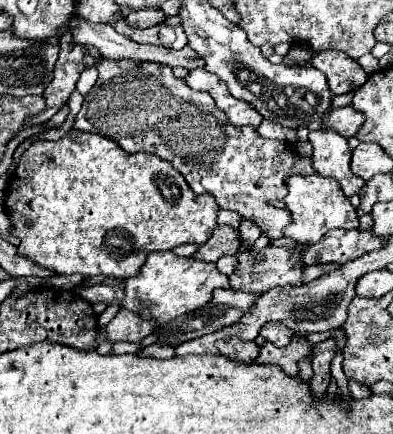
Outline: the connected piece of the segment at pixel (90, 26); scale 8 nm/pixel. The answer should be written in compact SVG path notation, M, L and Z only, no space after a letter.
M78 19L70 21L68 25L72 29L72 35L78 43L84 45L92 45L100 51L100 55L104 59L132 59L132 61L154 61L154 63L162 63L168 67L184 67L184 69L196 69L196 67L204 67L202 59L196 55L196 51L192 51L188 45L180 51L174 49L166 49L166 47L158 47L158 45L138 45L132 39L120 35L112 25L96 25L96 23L78 23Z

